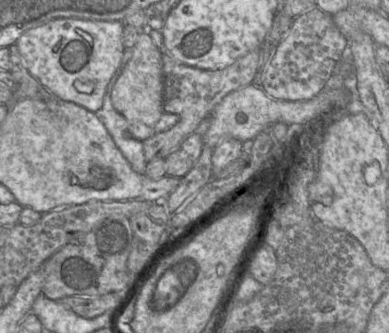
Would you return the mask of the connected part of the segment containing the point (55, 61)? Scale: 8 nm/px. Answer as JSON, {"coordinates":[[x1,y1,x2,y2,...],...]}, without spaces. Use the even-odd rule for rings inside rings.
{"coordinates":[[56,18,24,32,16,42,29,72,51,93,96,113,124,54,123,22]]}

